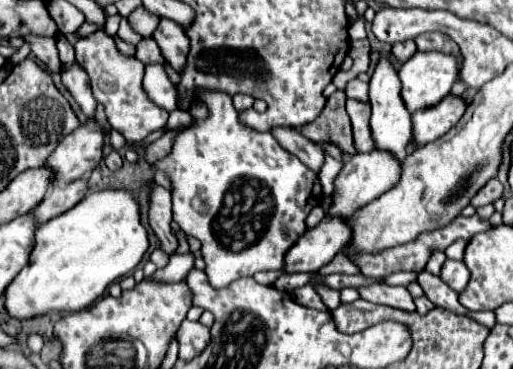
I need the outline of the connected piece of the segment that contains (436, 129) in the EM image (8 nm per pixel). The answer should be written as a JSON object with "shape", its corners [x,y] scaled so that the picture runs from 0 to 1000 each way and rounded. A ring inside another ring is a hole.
{"shape":[[[871,257],[871,268],[864,268],[864,279],[852,279],[852,290],[832,290],[832,301],[809,301],[801,312],[805,377],[817,393],[856,377],[879,344],[891,339],[891,328],[903,317],[906,295],[910,295],[910,274],[903,263]]]}

